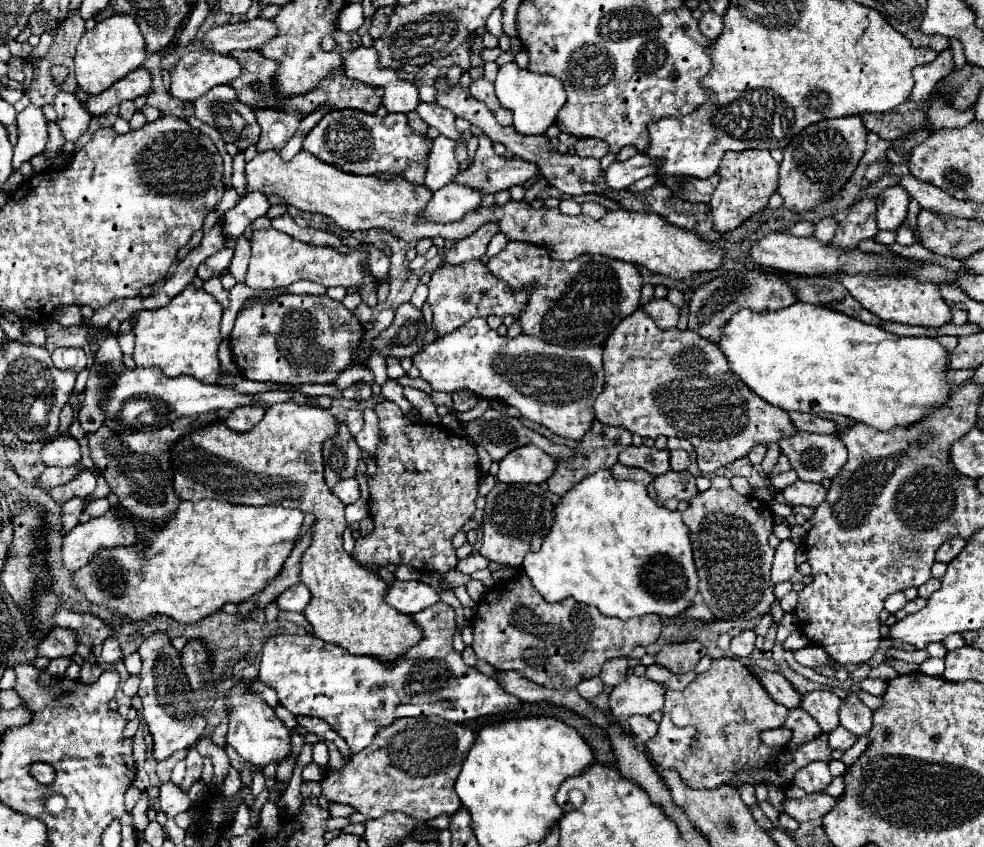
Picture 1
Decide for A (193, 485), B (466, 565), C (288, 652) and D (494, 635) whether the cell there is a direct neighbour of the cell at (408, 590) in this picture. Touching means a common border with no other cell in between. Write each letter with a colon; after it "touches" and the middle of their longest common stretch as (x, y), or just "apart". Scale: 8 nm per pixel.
A: touches (393, 606)
B: apart
C: touches (425, 608)
D: apart

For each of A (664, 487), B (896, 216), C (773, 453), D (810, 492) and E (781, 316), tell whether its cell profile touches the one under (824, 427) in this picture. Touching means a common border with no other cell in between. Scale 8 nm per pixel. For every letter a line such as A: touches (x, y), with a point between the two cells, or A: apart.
A: apart
B: apart
C: apart
D: apart
E: touches (805, 412)

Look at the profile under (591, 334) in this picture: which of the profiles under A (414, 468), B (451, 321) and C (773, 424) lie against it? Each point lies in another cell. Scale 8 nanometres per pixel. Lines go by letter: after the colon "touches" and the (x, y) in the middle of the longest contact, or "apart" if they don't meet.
A: apart
B: touches (504, 280)
C: touches (618, 323)

